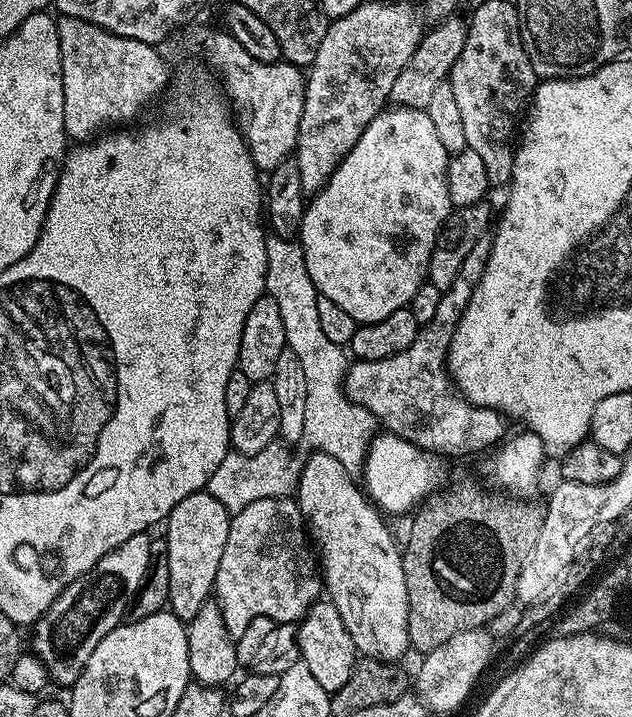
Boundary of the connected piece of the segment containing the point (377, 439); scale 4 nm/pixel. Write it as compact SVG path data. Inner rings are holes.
M373 435L364 459L362 484L366 489L366 495L381 513L408 511L411 513L413 509L423 504L437 487L436 468L432 465L433 457L417 444L406 442L400 436L380 435Z

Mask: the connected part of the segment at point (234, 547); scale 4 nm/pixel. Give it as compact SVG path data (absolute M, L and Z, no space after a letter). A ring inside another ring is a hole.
M287 496L262 498L262 502L250 502L250 506L232 516L230 534L226 534L226 550L222 550L222 562L218 562L214 589L216 605L222 610L222 622L226 622L226 630L231 636L241 636L254 618L270 618L277 624L296 624L321 596L322 572L310 547L304 516L295 499Z

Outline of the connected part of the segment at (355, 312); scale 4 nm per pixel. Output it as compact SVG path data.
M392 106L379 112L370 122L370 126L366 126L366 130L362 130L362 138L358 138L358 142L354 142L354 146L341 158L340 164L330 174L330 178L325 182L323 188L305 203L298 243L302 246L302 254L306 258L306 274L310 274L310 282L314 282L317 293L330 298L330 302L335 302L341 310L346 310L346 314L350 314L350 318L354 318L357 325L382 322L382 318L394 314L394 310L407 308L408 303L414 298L418 286L427 281L430 254L436 245L440 227L444 225L449 212L453 209L448 193L448 183L444 180L449 155L446 146L442 146L442 141L438 139L438 134L434 131L434 122L430 122L425 109Z

